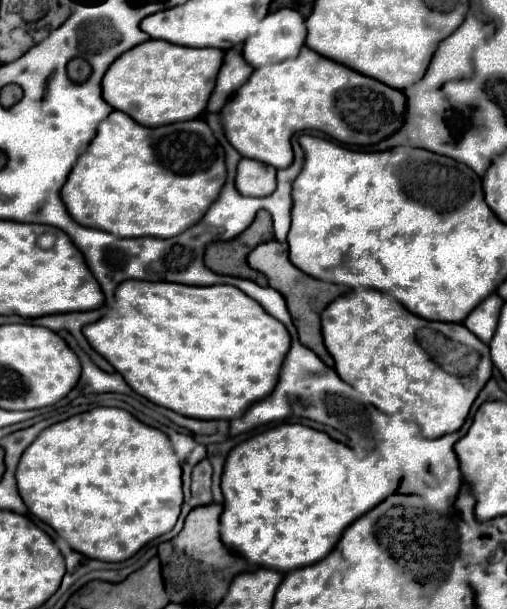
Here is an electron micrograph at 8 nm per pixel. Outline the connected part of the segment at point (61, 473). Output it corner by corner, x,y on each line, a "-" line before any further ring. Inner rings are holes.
93,408
45,428
21,456
17,488
33,516
49,524
75,552
103,562
127,560
147,542
169,532
183,504
181,466
169,438
119,408

